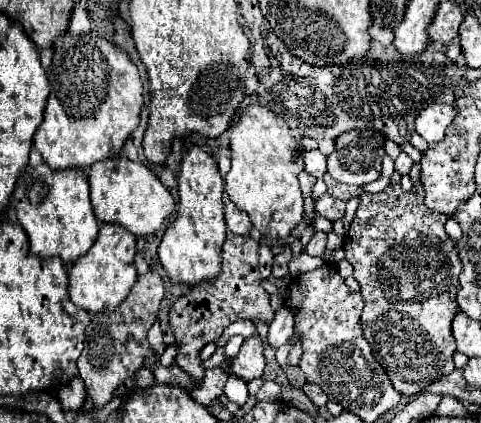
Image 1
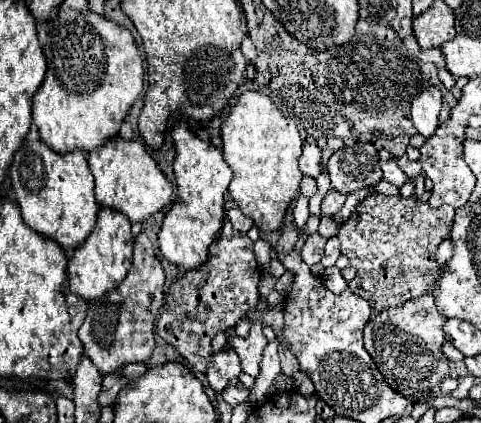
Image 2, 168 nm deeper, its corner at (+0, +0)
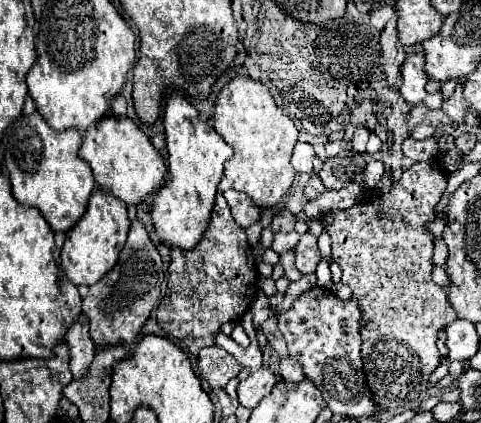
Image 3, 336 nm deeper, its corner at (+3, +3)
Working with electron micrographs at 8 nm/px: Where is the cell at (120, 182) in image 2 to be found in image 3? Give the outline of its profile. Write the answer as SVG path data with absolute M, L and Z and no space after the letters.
M105 115L99 123L91 125L85 131L79 157L89 163L97 185L119 197L125 205L139 203L147 193L159 189L163 183L165 161L161 153L129 117L115 119L115 115Z

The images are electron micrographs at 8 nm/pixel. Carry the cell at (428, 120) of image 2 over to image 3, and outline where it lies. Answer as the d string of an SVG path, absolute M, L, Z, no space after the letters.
M409 53L403 67L401 67L401 77L403 83L399 87L401 95L405 97L405 101L409 105L421 105L421 101L425 99L427 91L427 75L423 75L423 53Z

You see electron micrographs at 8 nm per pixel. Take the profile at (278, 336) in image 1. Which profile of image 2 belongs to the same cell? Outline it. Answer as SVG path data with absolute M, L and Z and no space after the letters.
M270 340L268 346L264 348L264 358L260 362L260 376L256 378L256 386L252 388L250 394L250 402L252 406L260 404L266 400L268 388L272 384L272 380L280 374L280 358L278 358L278 340Z

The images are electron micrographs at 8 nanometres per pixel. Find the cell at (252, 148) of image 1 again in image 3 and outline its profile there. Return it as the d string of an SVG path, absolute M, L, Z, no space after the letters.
M233 77L215 101L213 129L233 147L233 157L225 163L225 177L233 183L233 189L251 195L261 209L279 203L295 177L289 161L297 143L297 127L275 105L269 89L251 77Z

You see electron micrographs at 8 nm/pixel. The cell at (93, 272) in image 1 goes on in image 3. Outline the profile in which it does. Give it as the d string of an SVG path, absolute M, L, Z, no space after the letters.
M95 189L89 197L85 215L67 231L67 239L61 249L61 265L73 285L95 285L119 259L119 247L123 247L129 231L127 207L123 201L105 189Z

